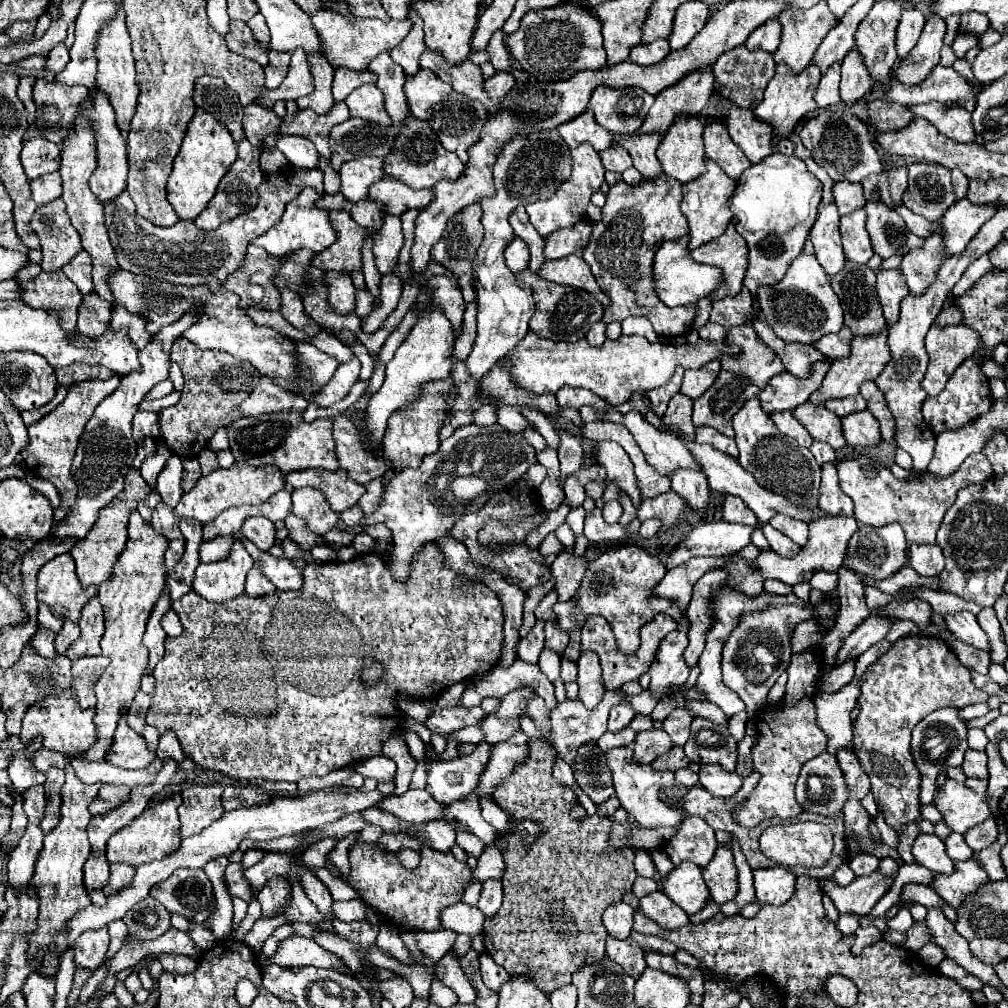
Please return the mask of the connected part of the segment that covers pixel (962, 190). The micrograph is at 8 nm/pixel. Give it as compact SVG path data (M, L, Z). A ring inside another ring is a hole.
M953 170L953 186L955 186L955 192L957 192L957 198L963 198L967 196L967 188L969 188L969 178L961 172L961 170Z

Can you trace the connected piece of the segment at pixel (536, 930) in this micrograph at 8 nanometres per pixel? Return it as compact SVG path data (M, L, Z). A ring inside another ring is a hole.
M543 740L529 742L529 760L521 764L509 778L505 778L503 786L495 792L495 802L513 818L513 832L503 836L503 844L509 846L505 852L505 876L503 876L503 906L497 916L485 920L483 930L483 946L485 952L503 966L511 978L525 976L533 982L541 992L549 994L565 984L571 984L571 976L583 968L585 964L595 964L605 958L605 940L607 930L601 922L601 914L607 906L619 902L623 894L631 892L631 884L637 878L633 868L633 850L613 850L609 848L609 818L601 816L585 816L583 820L573 820L569 816L571 804L575 802L575 794L569 788L561 788L553 776L553 750ZM519 818L533 818L545 826L543 836L539 836L531 850L523 848L523 840L519 836Z

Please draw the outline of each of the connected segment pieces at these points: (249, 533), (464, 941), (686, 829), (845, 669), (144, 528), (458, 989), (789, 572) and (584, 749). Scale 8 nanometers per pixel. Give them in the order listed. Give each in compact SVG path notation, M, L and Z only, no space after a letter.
M249 518L241 526L243 538L251 540L259 550L269 550L275 540L275 526L267 518Z
M459 934L457 936L457 940L453 942L453 946L451 946L451 950L449 950L449 952L457 954L457 958L461 958L461 956L465 956L465 954L467 954L469 946L471 946L471 938L464 934Z
M687 816L681 828L663 844L663 852L675 866L689 860L699 868L705 868L715 856L717 840L713 828L699 816Z
M850 660L842 665L833 667L829 673L825 674L819 683L822 692L839 692L845 684L849 684L853 680L855 673L855 660Z
M133 512L129 516L127 546L115 564L113 576L99 586L97 598L105 612L105 634L101 638L101 654L111 662L95 684L97 714L93 720L97 724L99 738L97 738L97 744L89 748L89 756L85 756L87 762L105 760L105 752L109 744L113 744L113 734L121 718L119 706L121 704L129 706L139 690L143 670L147 666L147 648L143 644L143 632L145 632L147 618L151 616L153 606L165 586L167 574L163 566L163 556L167 546L169 546L169 540L161 532L157 532L149 522L145 522L137 512Z
M445 954L437 964L435 964L435 980L439 980L441 984L449 986L457 996L461 1004L469 1004L475 1002L475 990L469 984L469 980L465 978L459 960L451 954Z
M827 516L825 520L817 520L817 524L809 524L809 544L797 556L781 558L775 552L769 552L769 554L761 552L753 560L753 566L761 572L763 580L773 578L773 580L779 580L779 582L785 582L785 584L791 584L791 586L795 586L799 582L809 582L811 576L819 570L837 572L841 568L841 560L845 556L847 542L855 534L855 530L857 530L857 520L855 518L847 518L847 516L831 518L831 516Z
M589 740L577 748L573 768L577 786L583 790L583 794L587 794L593 800L595 806L607 802L615 794L611 770L607 768L605 754L595 740Z

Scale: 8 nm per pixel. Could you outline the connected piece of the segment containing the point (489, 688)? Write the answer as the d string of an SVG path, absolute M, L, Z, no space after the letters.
M515 660L509 668L495 666L491 672L481 676L473 688L467 688L463 692L463 706L479 706L483 698L503 698L507 692L519 686L533 686L535 694L545 700L547 710L551 712L557 706L557 700L553 696L553 684L539 672L537 664L527 664L523 660Z

